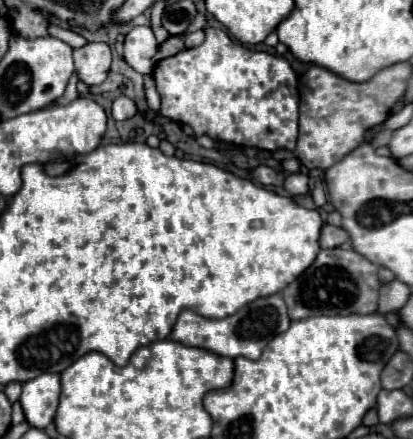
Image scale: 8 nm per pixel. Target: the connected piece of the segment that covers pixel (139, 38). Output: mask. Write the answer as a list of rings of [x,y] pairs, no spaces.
[[[134,26],[126,34],[124,60],[132,68],[138,68],[136,72],[140,72],[140,74],[152,72],[146,68],[152,68],[152,64],[154,64],[152,56],[156,54],[156,50],[158,50],[158,44],[156,44],[156,38],[154,38],[154,32],[150,26]]]

